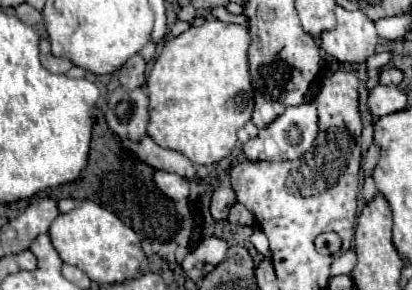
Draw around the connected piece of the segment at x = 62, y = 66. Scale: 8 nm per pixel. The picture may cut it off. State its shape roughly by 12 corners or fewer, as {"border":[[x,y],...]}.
{"border":[[41,33],[41,63],[51,73],[67,73],[67,59],[51,55],[47,35]]}

